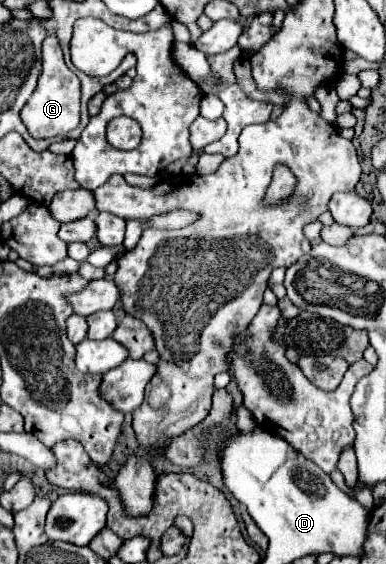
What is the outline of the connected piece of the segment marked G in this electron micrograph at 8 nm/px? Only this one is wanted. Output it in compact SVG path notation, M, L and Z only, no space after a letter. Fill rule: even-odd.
M47 36L43 42L43 74L39 76L39 84L33 96L29 98L27 106L23 106L21 110L21 120L25 128L33 138L51 138L71 132L79 124L79 98L81 98L79 78L67 68L57 38Z

